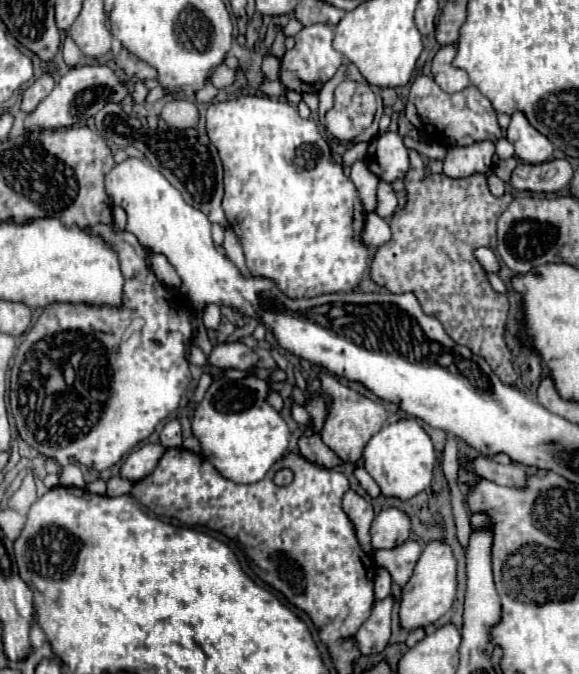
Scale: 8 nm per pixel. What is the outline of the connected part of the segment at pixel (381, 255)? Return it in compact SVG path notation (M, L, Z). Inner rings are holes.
M409 149L409 159L411 159L411 169L405 177L405 189L407 189L407 205L405 209L397 211L397 217L393 217L391 225L391 241L381 245L371 261L371 279L389 289L391 293L413 293L423 311L427 315L433 315L435 319L441 321L445 333L459 345L469 347L475 355L483 357L489 367L493 367L495 375L507 383L513 385L517 375L511 367L511 353L503 341L503 331L505 331L505 321L507 321L507 311L509 311L509 299L503 293L497 293L491 289L483 267L473 255L475 247L491 247L495 249L497 237L495 237L495 223L501 217L501 213L509 207L513 197L505 193L503 197L493 197L487 189L487 179L485 175L477 173L465 179L451 179L449 177L449 199L439 199L439 201L415 201L417 187L425 179L425 165L421 155L415 149ZM427 209L437 209L439 217L417 217L413 211L427 211Z

